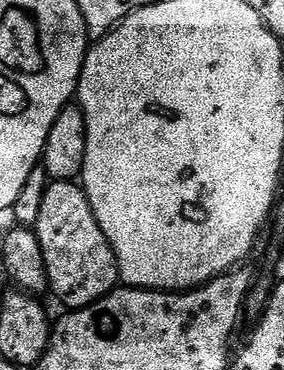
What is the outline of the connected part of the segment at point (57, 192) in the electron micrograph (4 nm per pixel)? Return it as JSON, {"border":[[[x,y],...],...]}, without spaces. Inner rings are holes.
{"border":[[[51,181],[41,203],[41,215],[37,215],[33,228],[45,255],[50,292],[55,292],[68,305],[68,310],[84,309],[116,288],[119,265],[115,262],[115,252],[93,215],[93,207],[82,184]]]}

